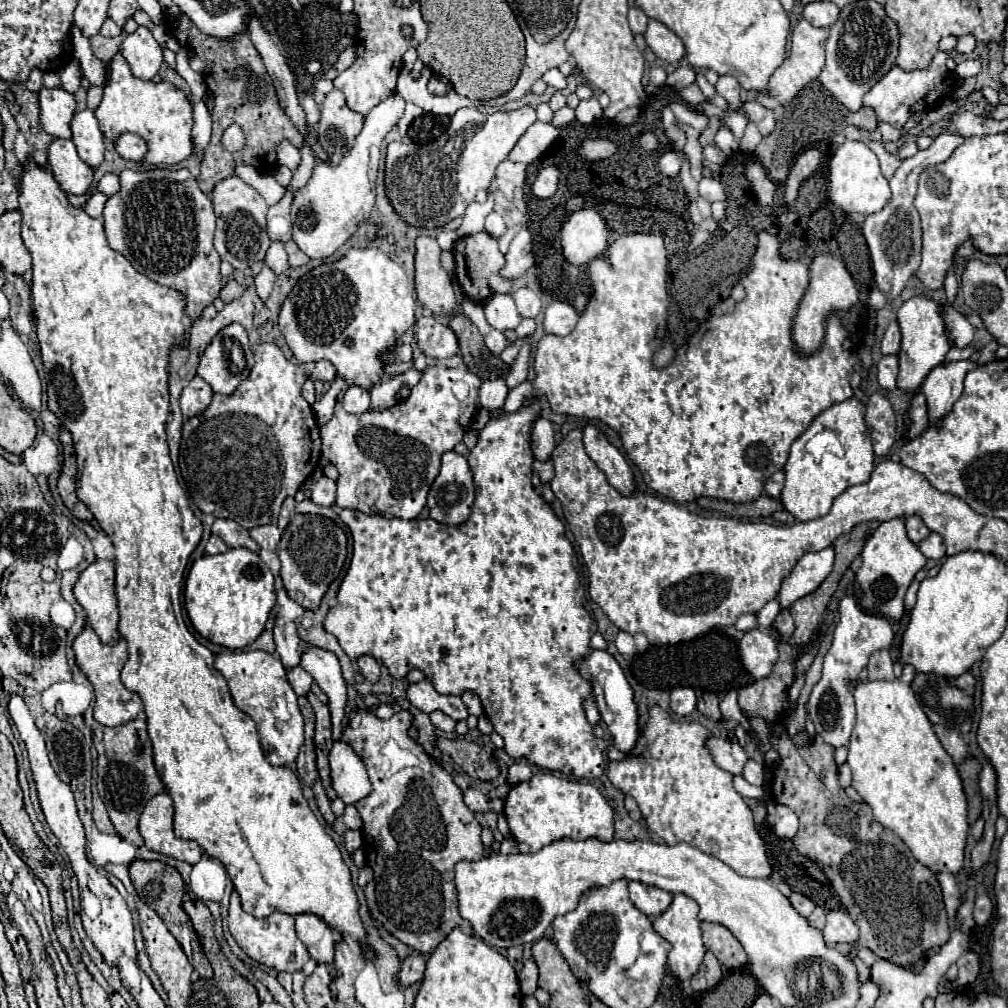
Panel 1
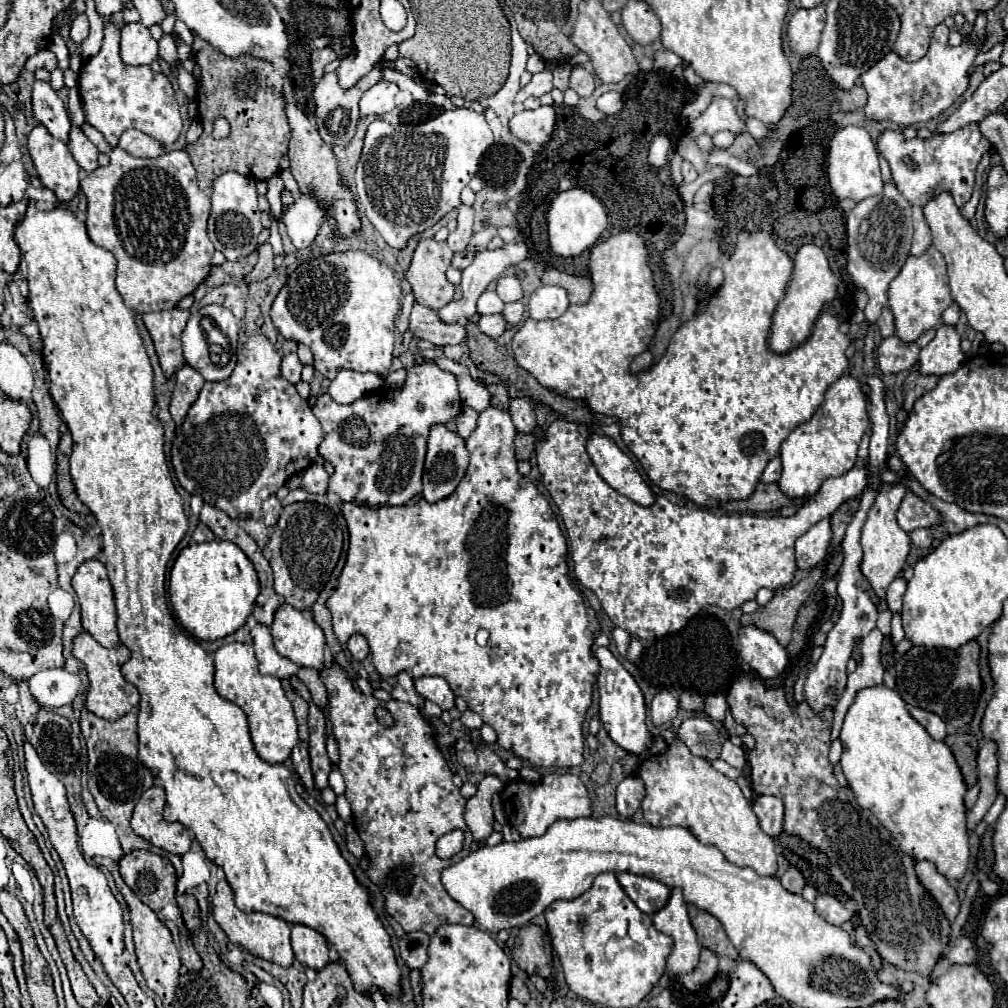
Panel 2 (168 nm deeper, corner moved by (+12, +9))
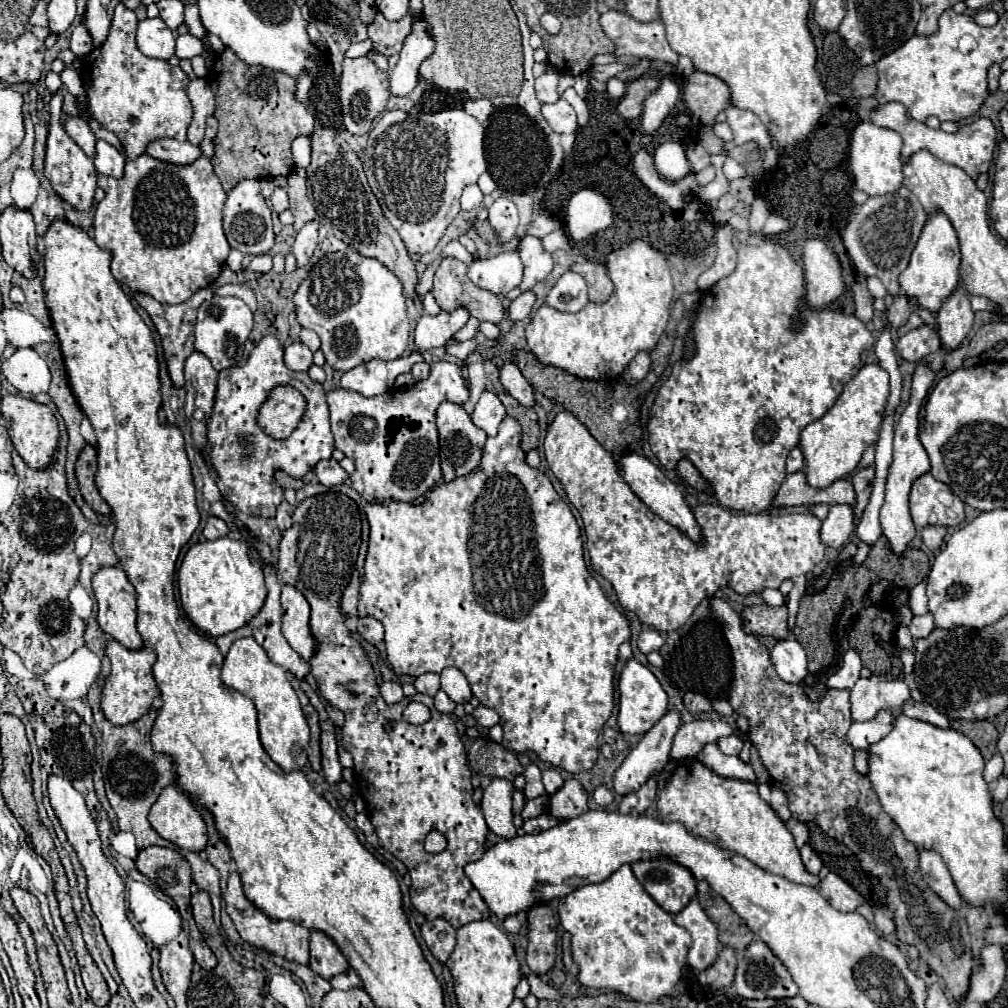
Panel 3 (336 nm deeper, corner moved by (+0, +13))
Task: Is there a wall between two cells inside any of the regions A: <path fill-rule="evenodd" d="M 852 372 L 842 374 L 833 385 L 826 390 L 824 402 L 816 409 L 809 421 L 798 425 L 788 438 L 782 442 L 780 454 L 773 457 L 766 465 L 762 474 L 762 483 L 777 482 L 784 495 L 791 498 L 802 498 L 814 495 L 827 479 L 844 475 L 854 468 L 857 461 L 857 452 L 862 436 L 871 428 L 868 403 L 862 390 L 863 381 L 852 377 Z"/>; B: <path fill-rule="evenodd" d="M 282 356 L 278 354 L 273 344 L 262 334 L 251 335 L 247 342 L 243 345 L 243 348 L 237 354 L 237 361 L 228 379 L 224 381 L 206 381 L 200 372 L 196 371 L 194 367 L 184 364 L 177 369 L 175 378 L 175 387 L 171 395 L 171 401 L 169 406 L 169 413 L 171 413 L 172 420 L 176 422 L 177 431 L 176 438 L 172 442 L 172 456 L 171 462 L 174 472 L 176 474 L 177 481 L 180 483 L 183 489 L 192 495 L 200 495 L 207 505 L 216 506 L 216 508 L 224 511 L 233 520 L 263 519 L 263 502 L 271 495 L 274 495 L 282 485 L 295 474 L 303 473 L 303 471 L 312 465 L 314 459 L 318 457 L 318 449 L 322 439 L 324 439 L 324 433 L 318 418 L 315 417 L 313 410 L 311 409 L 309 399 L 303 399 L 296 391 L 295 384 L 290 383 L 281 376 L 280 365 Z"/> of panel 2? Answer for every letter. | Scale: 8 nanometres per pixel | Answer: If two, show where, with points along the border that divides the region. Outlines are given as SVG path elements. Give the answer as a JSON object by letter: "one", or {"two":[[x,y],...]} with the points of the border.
{"A":{"two":[[779,455],[781,473],[777,481]]},"B":{"two":[[206,381],[187,410],[183,422],[177,426]]}}

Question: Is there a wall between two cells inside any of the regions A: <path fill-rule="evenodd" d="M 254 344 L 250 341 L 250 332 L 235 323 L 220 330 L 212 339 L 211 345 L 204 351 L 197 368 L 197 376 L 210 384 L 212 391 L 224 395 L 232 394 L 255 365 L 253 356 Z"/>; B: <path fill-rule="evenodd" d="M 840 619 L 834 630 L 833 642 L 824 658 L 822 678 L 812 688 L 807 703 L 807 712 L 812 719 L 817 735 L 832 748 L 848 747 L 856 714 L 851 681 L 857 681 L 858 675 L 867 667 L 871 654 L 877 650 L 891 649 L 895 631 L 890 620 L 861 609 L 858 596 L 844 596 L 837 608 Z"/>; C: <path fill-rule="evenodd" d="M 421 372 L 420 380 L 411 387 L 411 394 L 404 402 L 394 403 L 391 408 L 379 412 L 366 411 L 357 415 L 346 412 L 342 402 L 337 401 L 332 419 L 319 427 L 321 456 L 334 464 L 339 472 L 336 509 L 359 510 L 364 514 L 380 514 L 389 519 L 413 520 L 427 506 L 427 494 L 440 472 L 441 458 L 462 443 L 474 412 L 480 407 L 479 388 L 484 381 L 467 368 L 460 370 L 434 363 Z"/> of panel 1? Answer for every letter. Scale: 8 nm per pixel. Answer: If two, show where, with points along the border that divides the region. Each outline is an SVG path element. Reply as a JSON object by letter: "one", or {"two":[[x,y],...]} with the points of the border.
{"A":"one","B":"one","C":"one"}

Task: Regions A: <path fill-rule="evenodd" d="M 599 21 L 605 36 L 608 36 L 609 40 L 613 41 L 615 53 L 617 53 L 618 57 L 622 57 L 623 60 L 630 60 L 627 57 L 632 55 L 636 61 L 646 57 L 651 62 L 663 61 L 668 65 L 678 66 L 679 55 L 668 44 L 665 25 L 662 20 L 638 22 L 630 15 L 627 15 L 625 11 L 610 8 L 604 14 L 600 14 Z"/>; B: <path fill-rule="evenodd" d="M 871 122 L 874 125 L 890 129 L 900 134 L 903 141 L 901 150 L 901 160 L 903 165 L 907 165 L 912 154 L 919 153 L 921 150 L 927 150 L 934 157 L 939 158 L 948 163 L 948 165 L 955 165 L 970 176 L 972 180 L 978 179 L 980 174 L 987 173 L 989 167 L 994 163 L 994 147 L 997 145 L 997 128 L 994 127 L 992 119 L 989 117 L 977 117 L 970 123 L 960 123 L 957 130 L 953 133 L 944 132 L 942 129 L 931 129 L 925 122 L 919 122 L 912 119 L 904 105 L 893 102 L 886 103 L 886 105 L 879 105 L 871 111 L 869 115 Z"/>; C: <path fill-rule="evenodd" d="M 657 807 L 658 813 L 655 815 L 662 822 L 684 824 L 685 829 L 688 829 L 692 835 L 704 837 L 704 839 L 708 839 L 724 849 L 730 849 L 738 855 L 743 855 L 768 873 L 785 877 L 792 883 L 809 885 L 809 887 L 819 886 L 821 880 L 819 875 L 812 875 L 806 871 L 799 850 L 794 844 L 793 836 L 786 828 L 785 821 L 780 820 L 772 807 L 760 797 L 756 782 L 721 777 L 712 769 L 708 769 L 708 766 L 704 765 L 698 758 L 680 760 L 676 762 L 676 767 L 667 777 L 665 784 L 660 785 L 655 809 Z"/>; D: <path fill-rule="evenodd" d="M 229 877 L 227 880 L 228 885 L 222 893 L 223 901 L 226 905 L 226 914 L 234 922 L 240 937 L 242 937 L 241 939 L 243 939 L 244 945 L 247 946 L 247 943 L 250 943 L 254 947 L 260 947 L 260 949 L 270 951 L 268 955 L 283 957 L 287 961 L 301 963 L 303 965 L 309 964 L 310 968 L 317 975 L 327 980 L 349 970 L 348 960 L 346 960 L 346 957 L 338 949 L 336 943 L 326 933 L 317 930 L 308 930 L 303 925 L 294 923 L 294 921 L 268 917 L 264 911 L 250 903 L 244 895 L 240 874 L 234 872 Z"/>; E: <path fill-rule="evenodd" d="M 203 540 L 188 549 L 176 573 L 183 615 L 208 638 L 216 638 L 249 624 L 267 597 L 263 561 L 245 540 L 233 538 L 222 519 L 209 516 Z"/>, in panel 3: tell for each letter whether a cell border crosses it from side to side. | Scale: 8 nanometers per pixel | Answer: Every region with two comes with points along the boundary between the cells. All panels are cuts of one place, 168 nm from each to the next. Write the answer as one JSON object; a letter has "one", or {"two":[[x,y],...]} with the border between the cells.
{"A":"one","B":"one","C":"one","D":{"two":[[311,930],[308,941],[309,963]]},"E":{"two":[[230,535],[212,540],[203,539]]}}

